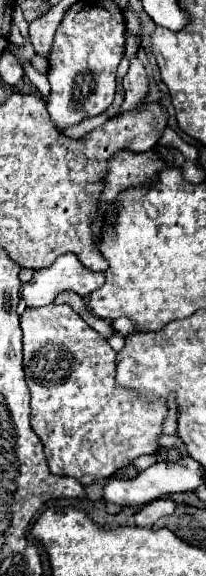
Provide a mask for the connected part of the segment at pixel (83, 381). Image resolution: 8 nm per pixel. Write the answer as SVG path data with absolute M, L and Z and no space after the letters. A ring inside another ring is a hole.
M69 305L29 307L29 317L21 319L23 329L23 367L31 391L31 427L45 447L51 473L75 477L81 485L107 479L135 457L159 451L157 437L163 433L161 423L167 415L165 401L147 401L117 387L115 351L105 337L91 329Z

